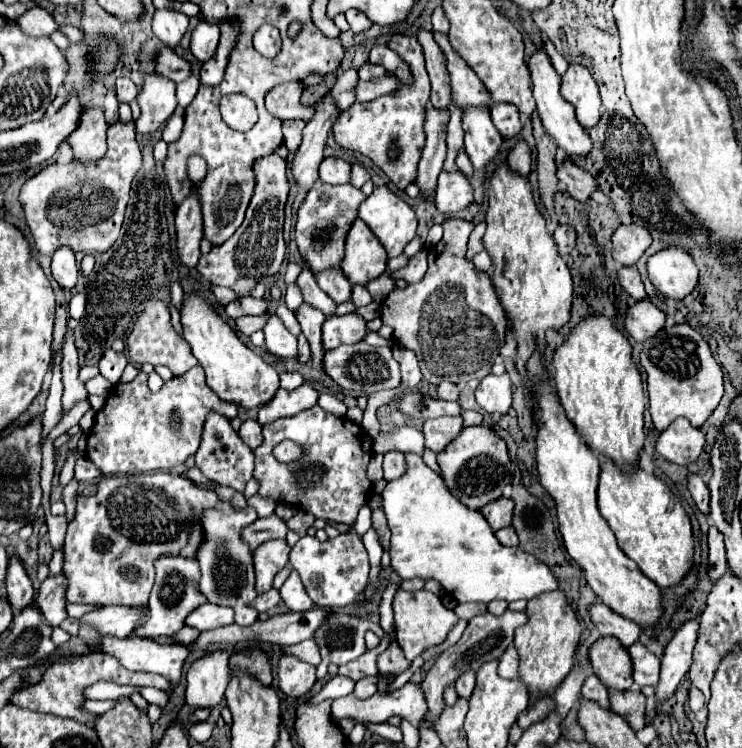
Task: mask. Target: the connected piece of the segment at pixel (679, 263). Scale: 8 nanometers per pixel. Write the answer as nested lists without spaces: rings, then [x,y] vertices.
[[[662,249],[648,259],[648,277],[666,297],[684,299],[698,283],[698,269],[682,249]]]

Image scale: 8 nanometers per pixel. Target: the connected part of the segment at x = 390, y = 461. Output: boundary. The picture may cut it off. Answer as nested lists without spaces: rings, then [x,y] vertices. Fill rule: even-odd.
[[[390,451],[384,455],[384,479],[392,481],[392,479],[400,479],[406,473],[406,459],[402,453]]]

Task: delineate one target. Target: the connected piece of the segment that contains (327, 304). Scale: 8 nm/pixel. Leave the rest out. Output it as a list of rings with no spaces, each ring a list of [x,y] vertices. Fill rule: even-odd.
[[[302,269],[300,277],[298,277],[298,287],[302,291],[304,303],[322,311],[326,317],[336,313],[336,303],[332,303],[332,299],[328,299],[328,295],[324,295],[324,291],[320,291],[320,287],[316,285],[314,275],[312,275],[310,269]]]

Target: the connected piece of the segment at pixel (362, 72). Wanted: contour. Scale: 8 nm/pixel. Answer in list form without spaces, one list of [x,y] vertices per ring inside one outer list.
[[[364,63],[360,69],[358,69],[358,75],[362,81],[368,81],[372,77],[382,77],[386,75],[386,69],[380,67],[380,65],[372,65],[372,63]]]

